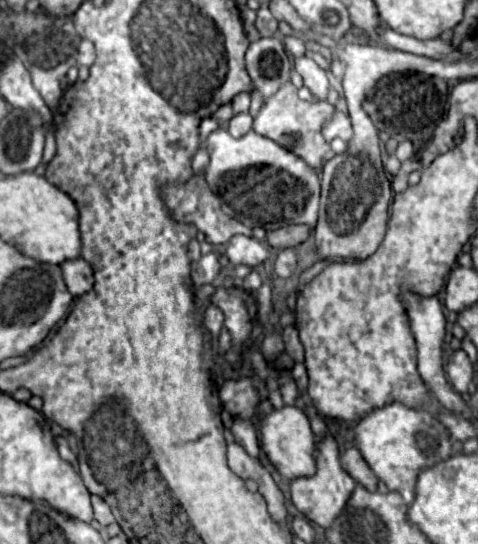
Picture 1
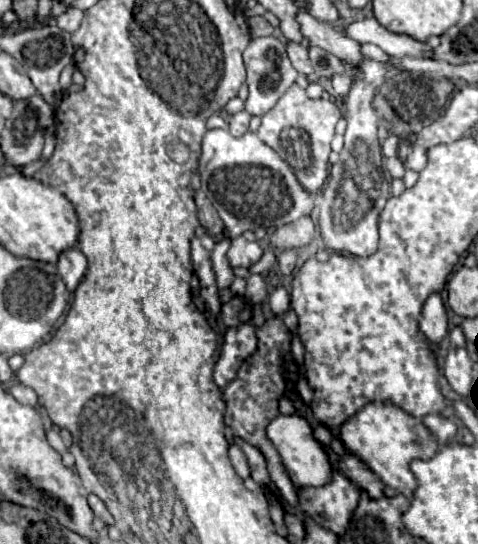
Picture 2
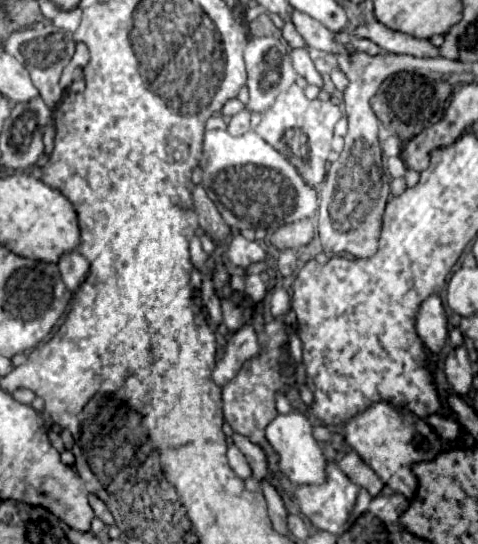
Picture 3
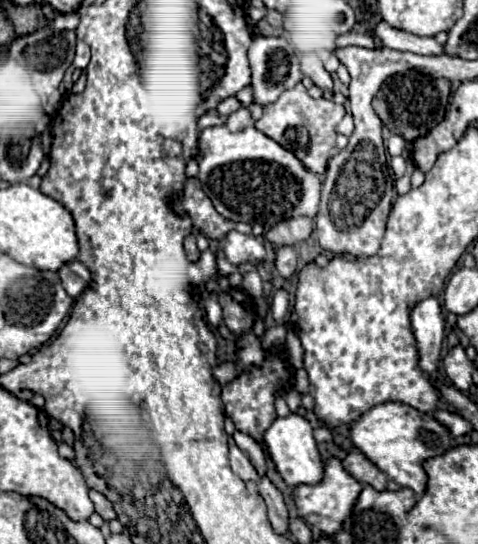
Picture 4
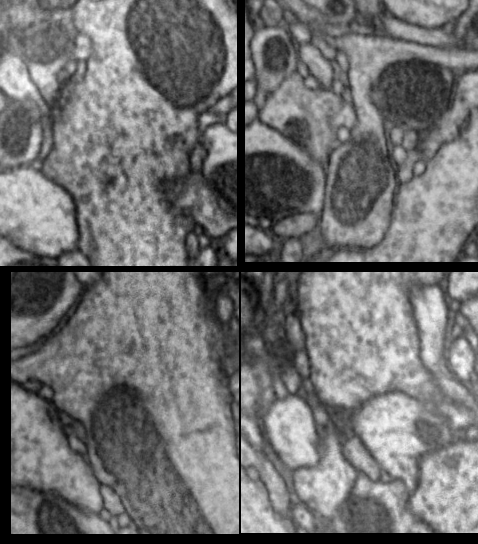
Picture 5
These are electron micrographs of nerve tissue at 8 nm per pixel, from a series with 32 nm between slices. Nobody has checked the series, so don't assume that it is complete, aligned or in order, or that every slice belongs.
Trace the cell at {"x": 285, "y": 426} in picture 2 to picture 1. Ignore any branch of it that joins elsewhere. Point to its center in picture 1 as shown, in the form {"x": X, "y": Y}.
{"x": 286, "y": 434}

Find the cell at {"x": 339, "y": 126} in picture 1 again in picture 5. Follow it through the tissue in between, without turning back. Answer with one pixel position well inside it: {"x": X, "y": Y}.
{"x": 348, "y": 118}

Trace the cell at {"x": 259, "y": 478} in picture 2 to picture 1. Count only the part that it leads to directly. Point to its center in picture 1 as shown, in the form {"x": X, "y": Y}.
{"x": 245, "y": 434}

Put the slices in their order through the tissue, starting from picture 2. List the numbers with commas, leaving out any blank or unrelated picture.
2, 3, 4, 5, 1

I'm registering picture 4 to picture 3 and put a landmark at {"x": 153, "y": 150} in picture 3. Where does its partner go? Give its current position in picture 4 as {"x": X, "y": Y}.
{"x": 147, "y": 151}

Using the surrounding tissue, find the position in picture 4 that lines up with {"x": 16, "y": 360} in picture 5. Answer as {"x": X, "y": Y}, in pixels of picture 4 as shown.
{"x": 8, "y": 370}

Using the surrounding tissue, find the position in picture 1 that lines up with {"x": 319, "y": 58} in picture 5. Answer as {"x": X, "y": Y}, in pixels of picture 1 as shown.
{"x": 313, "y": 69}

